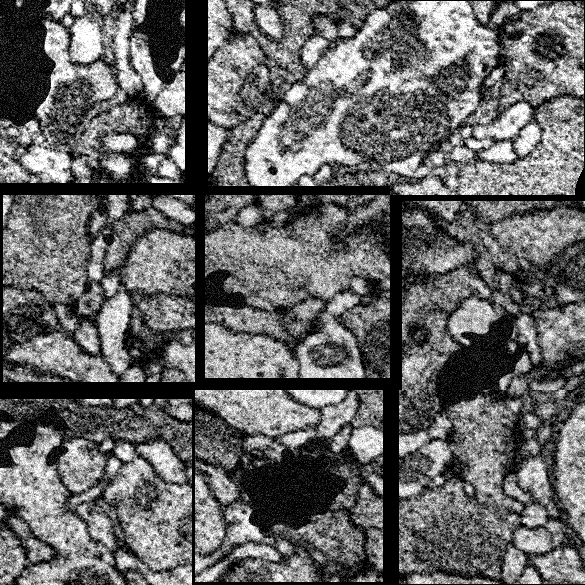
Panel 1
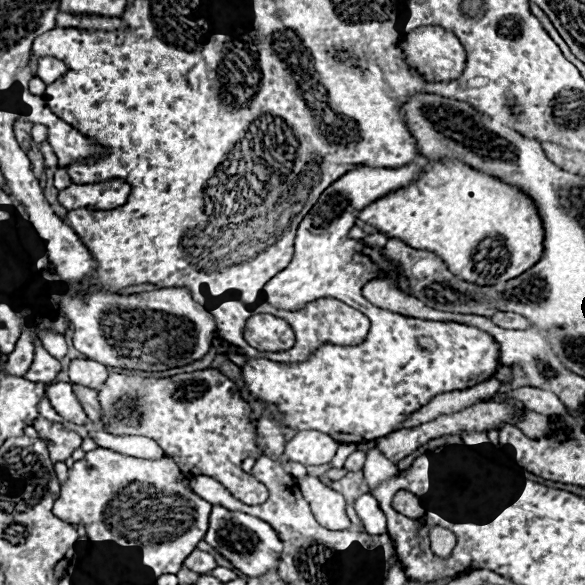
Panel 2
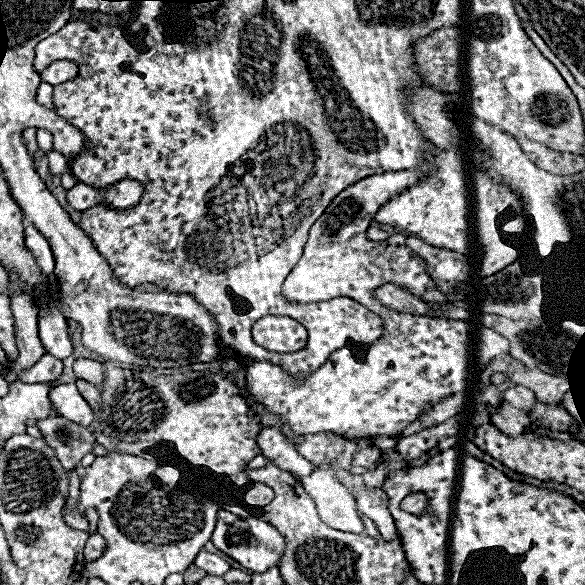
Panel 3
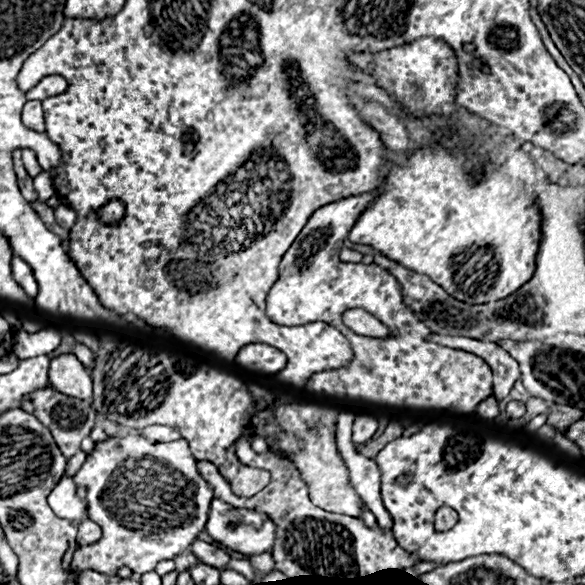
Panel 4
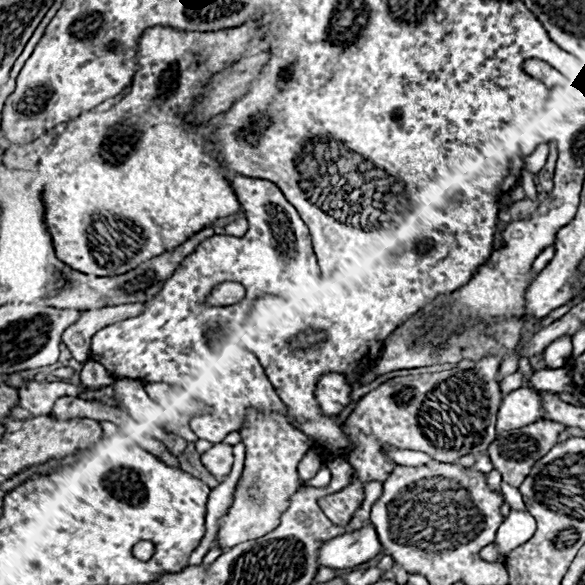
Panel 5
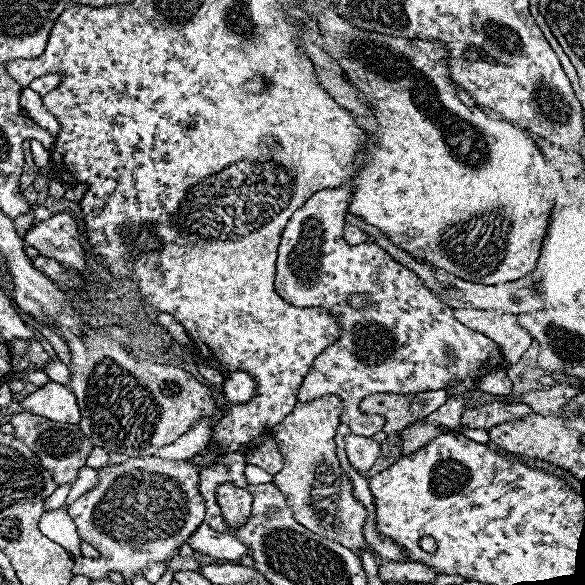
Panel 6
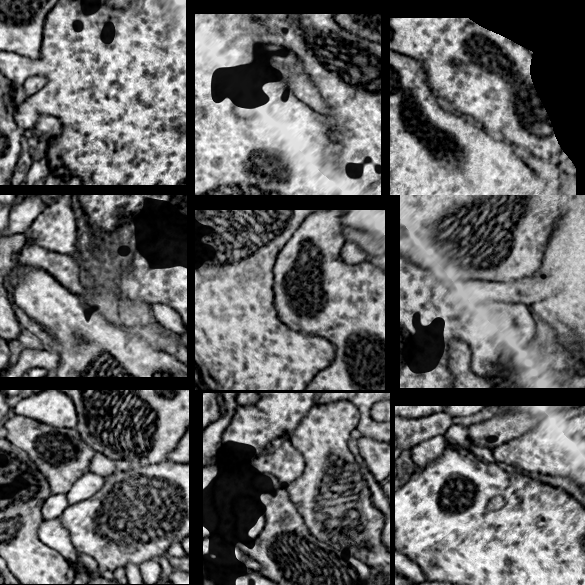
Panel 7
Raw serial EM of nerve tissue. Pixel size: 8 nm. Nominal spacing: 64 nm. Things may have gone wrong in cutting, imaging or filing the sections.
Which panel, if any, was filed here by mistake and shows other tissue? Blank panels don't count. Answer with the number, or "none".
1

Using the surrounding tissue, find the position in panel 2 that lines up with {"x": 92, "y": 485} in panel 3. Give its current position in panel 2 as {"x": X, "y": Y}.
{"x": 81, "y": 485}

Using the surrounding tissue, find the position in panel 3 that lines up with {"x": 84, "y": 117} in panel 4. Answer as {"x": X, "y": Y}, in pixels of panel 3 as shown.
{"x": 98, "y": 103}

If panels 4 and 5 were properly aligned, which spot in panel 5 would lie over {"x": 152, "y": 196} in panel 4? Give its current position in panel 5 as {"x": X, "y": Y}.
{"x": 433, "y": 170}

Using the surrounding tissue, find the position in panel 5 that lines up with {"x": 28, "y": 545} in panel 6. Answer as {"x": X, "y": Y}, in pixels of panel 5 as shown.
{"x": 549, "y": 552}

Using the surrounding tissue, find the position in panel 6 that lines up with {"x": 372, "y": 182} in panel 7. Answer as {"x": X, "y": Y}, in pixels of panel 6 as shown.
{"x": 388, "y": 172}

